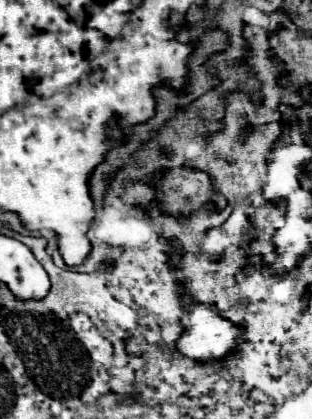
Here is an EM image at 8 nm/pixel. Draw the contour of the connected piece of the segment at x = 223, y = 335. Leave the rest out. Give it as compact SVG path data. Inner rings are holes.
M208 304L188 306L184 320L186 332L176 344L180 354L198 362L226 358L226 354L234 352L234 348L238 346L240 336L238 326L220 318L208 308Z

